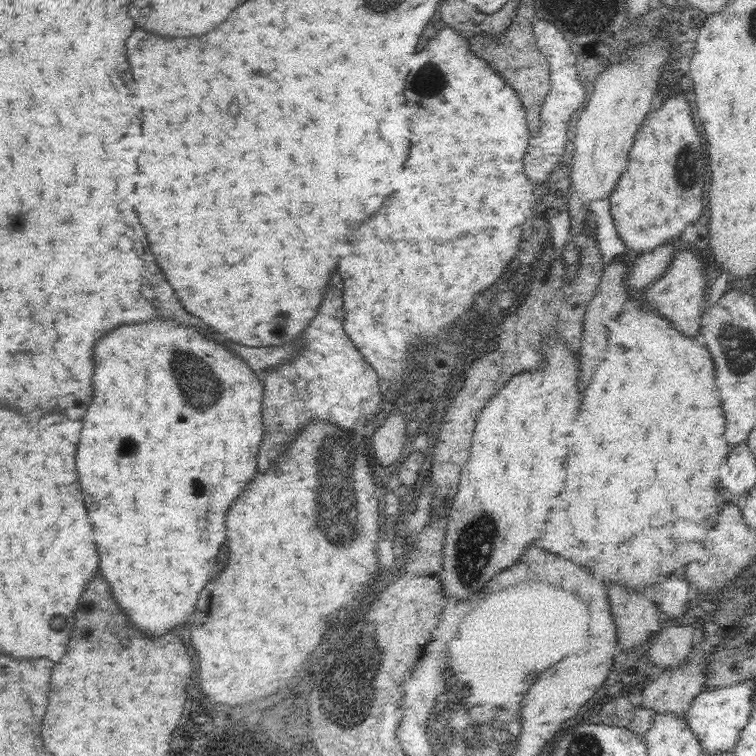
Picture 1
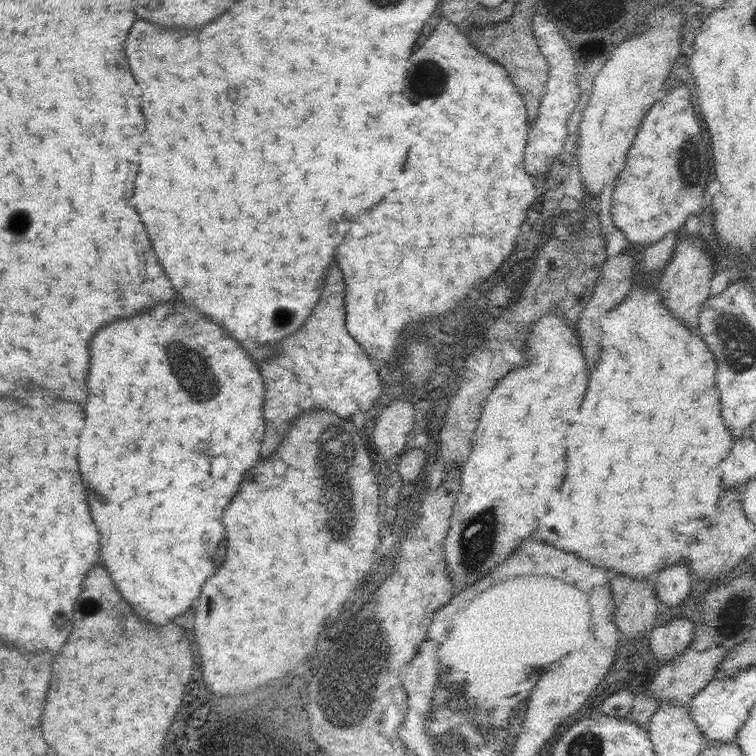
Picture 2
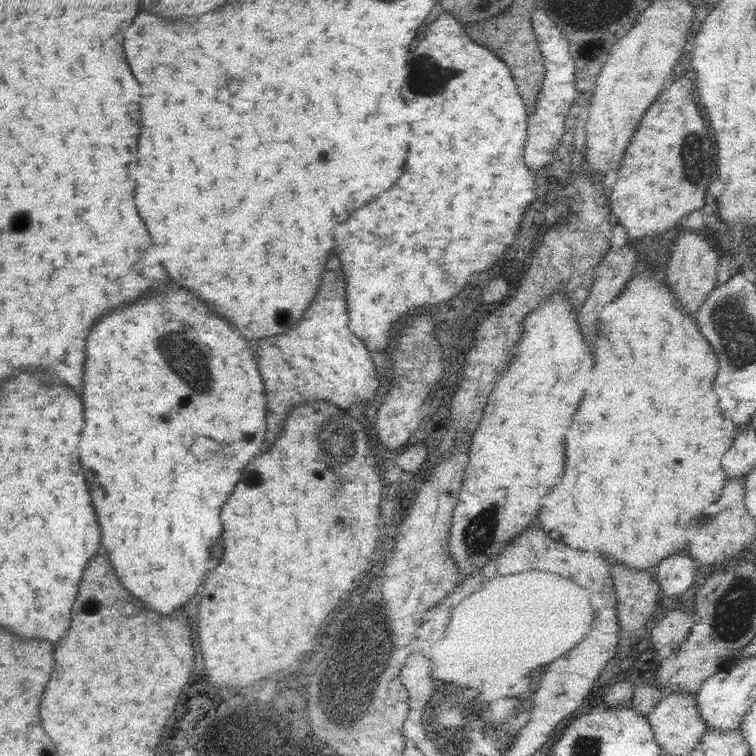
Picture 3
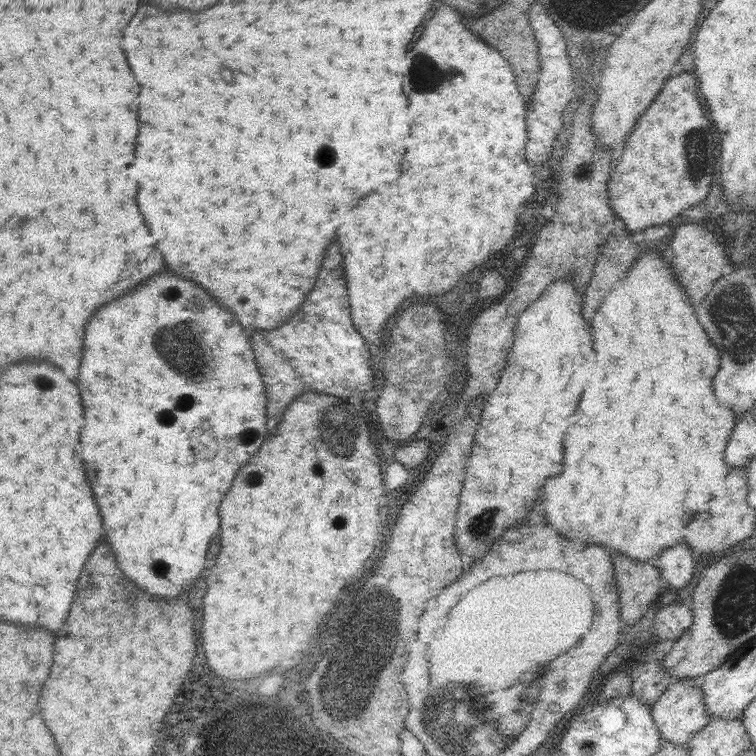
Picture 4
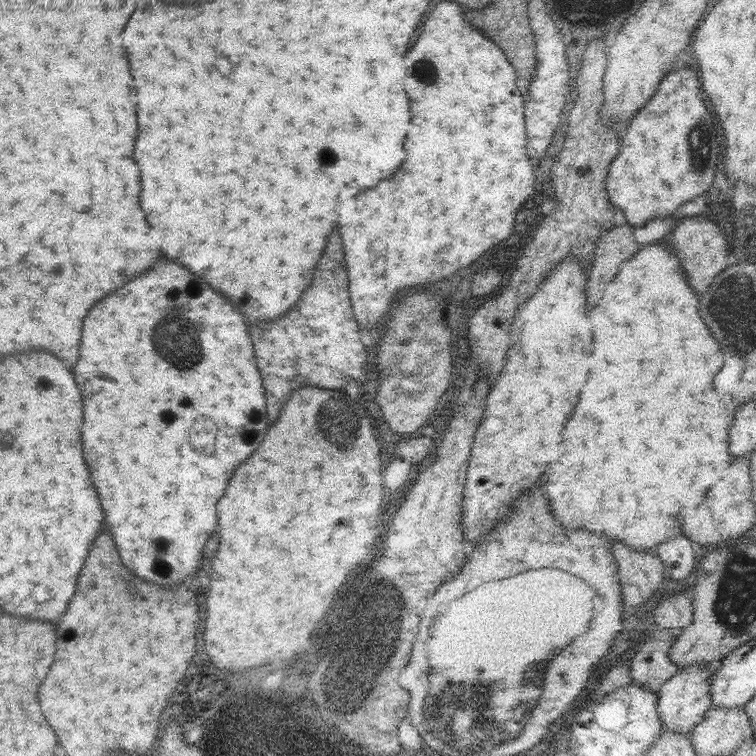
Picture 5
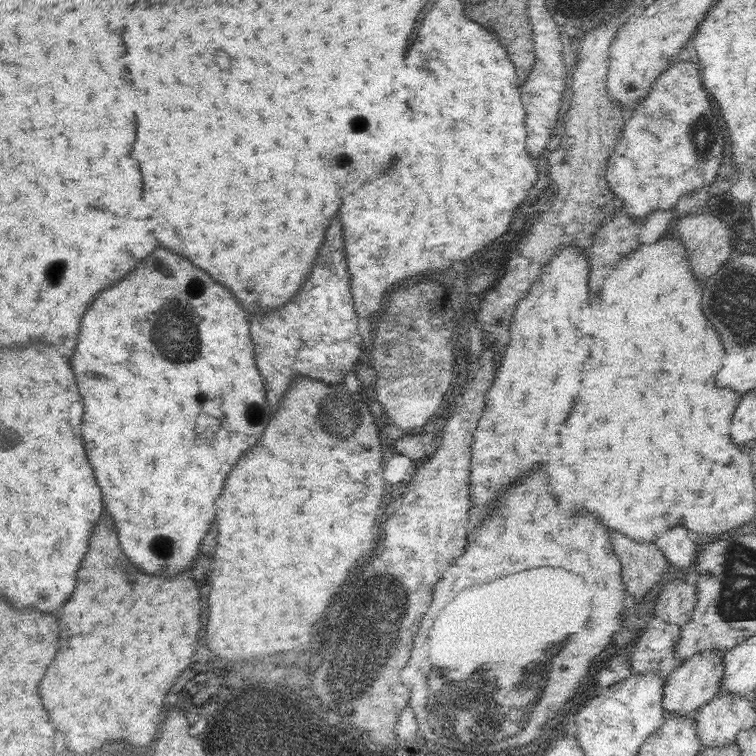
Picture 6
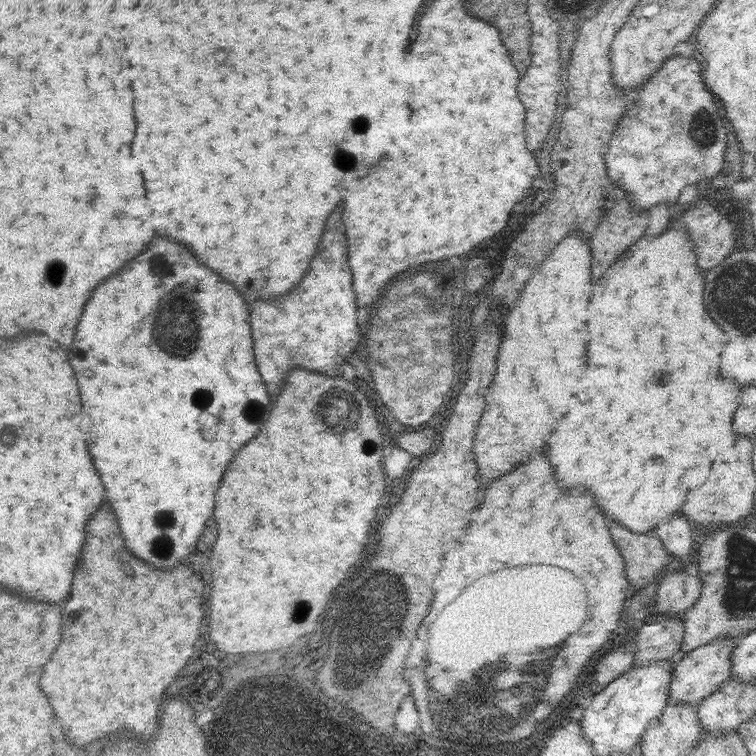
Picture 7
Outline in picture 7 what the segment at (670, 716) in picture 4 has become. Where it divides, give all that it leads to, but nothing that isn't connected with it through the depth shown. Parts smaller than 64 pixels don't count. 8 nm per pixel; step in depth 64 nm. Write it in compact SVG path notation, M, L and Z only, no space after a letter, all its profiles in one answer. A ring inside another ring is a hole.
M714 639L692 652L683 654L672 670L672 680L668 688L669 700L698 705L710 693L716 692L731 674L732 661L730 660L736 644L737 640L734 639Z

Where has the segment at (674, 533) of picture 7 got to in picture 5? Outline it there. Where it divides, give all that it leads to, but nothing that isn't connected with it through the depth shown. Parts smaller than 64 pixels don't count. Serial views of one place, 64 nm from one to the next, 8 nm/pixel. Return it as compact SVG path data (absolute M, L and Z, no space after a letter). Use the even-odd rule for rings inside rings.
M678 534L676 538L658 544L658 554L660 554L659 557L662 559L662 563L664 563L666 577L682 580L693 576L695 567L697 566L696 560L698 560L696 554L700 556L700 552L696 552L696 550L698 550L698 548L692 550L692 540L690 540L686 534Z

